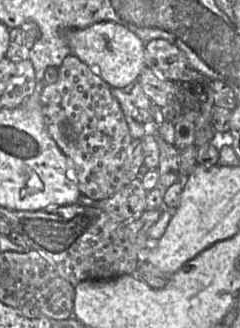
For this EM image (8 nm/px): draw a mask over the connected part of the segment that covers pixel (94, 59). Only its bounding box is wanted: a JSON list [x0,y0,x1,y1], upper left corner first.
[65,21,146,88]

